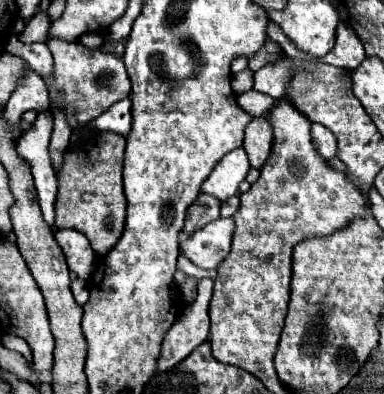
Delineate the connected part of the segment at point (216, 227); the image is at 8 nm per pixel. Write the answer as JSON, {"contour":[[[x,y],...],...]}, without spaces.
{"contour":[[[218,218],[206,224],[200,232],[194,232],[186,242],[180,244],[180,250],[198,266],[198,268],[218,268],[218,264],[228,256],[230,242],[234,236],[234,220]]]}

